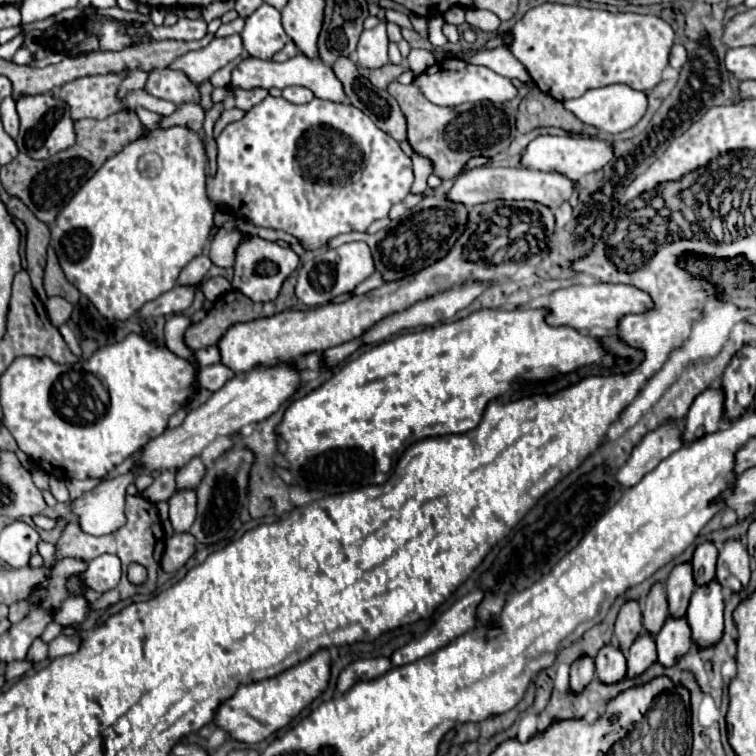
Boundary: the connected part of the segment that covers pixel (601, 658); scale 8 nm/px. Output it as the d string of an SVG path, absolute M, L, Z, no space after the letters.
M612 644L604 646L598 652L598 656L594 658L594 664L596 664L596 678L604 680L604 684L616 684L626 676L626 658Z

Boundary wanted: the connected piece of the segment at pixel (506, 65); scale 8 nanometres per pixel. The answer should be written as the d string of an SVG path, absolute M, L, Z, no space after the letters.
M498 46L498 48L492 48L492 50L480 50L476 54L464 54L461 60L478 64L478 66L486 66L500 76L518 78L520 82L526 82L526 84L532 80L530 74L526 72L526 68L522 66L522 62L506 46Z

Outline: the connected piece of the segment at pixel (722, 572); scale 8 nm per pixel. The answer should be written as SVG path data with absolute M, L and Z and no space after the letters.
M730 540L724 544L718 556L716 582L730 592L738 594L750 582L750 556L740 540Z

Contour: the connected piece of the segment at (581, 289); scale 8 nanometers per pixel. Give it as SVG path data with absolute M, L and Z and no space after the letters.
M578 284L572 288L556 290L550 294L550 304L546 306L550 316L546 318L552 326L572 326L582 334L590 334L598 338L603 337L603 332L613 332L620 326L620 320L628 314L650 312L654 308L652 298L646 292L640 292L636 286L628 284Z

